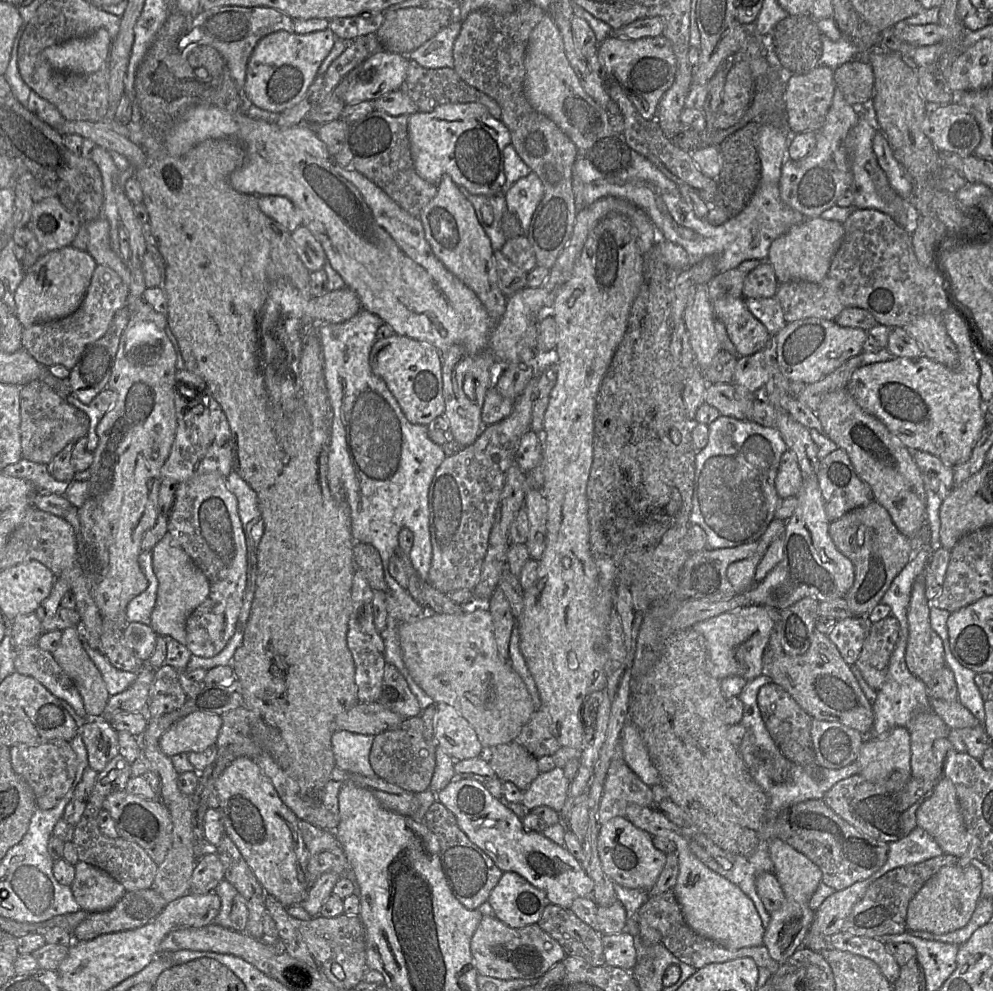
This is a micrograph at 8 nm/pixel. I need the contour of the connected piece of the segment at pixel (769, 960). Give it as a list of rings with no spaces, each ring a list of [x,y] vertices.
[[[669,889],[661,894],[650,896],[645,903],[643,903],[640,908],[637,910],[635,915],[638,917],[638,934],[639,934],[639,922],[645,922],[649,926],[657,929],[661,933],[661,943],[680,961],[685,964],[688,964],[696,969],[699,969],[710,963],[722,963],[729,960],[733,960],[741,957],[750,957],[752,958],[758,967],[767,968],[773,975],[779,968],[780,964],[775,961],[768,953],[768,950],[764,944],[759,946],[744,947],[737,950],[727,949],[720,944],[703,937],[695,933],[686,923],[684,916],[682,914],[680,905],[676,899],[673,889]]]

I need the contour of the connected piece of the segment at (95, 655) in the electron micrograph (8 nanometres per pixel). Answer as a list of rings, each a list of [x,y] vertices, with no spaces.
[[[86,641],[82,644],[87,655],[99,670],[110,696],[128,689],[136,680],[137,673],[120,670],[113,666],[99,650],[90,648]]]

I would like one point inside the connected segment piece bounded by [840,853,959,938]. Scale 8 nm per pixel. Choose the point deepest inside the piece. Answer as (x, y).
(882, 910)

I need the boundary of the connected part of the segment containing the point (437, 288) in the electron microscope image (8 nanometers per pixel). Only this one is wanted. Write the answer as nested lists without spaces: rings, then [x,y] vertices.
[[[196,105],[185,111],[170,128],[164,148],[167,154],[179,157],[205,140],[222,138],[237,140],[245,151],[243,164],[228,177],[229,184],[234,190],[247,195],[288,198],[301,217],[301,225],[308,228],[321,244],[326,260],[346,286],[357,294],[362,307],[381,318],[396,334],[413,338],[440,352],[458,344],[472,355],[493,357],[493,364],[510,365],[521,361],[535,361],[539,322],[544,315],[550,315],[549,310],[560,289],[572,276],[589,233],[601,219],[610,213],[625,216],[636,229],[638,247],[643,255],[659,241],[657,228],[644,210],[623,198],[602,197],[577,212],[572,236],[550,269],[545,282],[536,288],[525,287],[507,297],[504,314],[499,320],[494,321],[474,291],[449,272],[434,255],[425,238],[420,219],[402,209],[362,174],[340,167],[335,158],[329,154],[324,142],[319,139],[316,128],[305,124],[282,128],[276,124],[253,119],[246,111],[230,113],[217,106]]]

